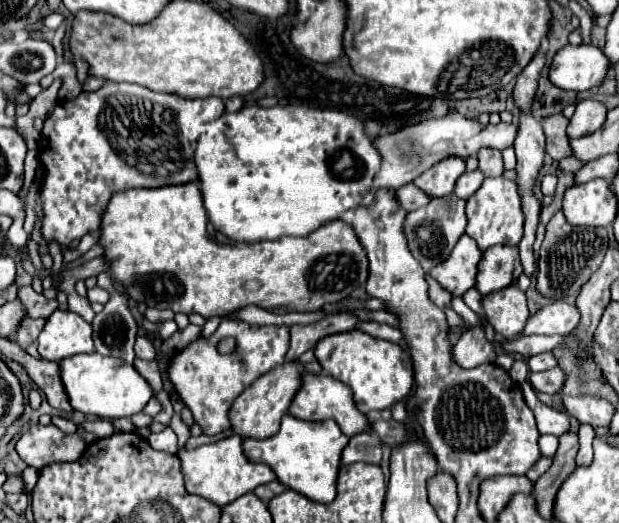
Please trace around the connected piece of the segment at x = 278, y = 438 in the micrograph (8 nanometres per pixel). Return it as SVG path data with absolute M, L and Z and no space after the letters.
M284 416L278 434L266 440L244 440L244 452L252 462L264 462L274 468L278 480L302 496L328 504L336 498L336 478L340 470L340 458L350 438L340 430L334 420L306 422L294 416Z

